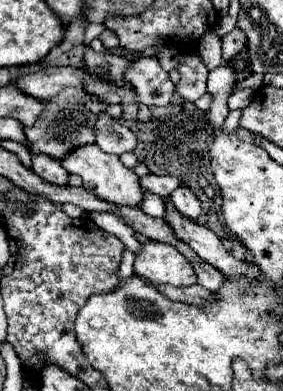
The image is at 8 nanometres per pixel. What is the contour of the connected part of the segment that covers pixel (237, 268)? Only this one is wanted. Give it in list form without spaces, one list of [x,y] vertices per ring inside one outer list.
[[[166,199],[166,221],[172,227],[174,235],[180,237],[180,241],[190,245],[202,261],[214,265],[222,275],[226,275],[226,277],[246,275],[252,279],[260,279],[260,273],[256,267],[252,267],[246,261],[238,261],[236,257],[232,257],[222,247],[216,233],[212,233],[210,229],[206,229],[194,221],[186,219],[184,215],[180,215],[168,199]]]

